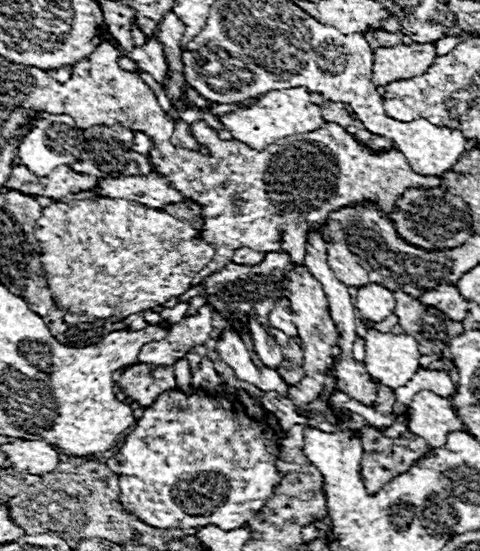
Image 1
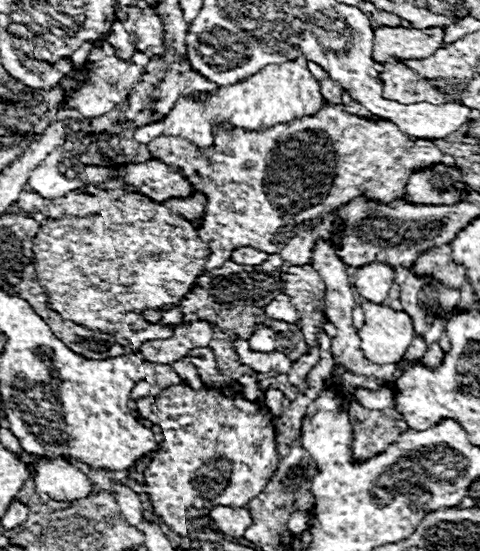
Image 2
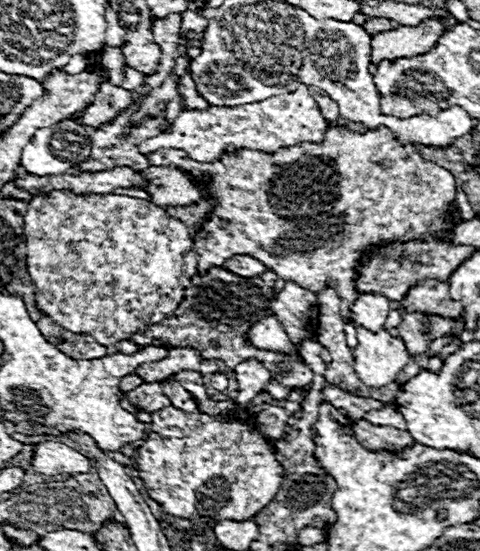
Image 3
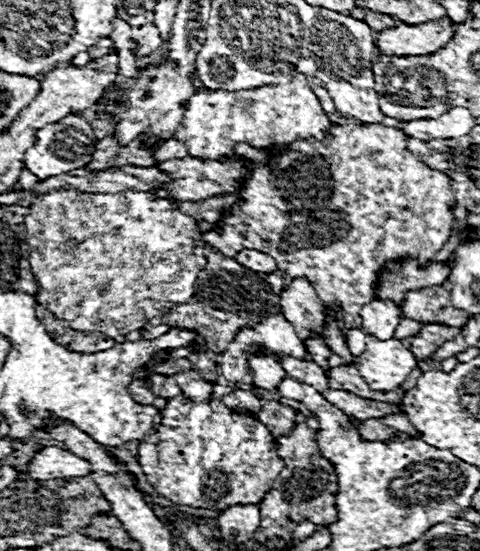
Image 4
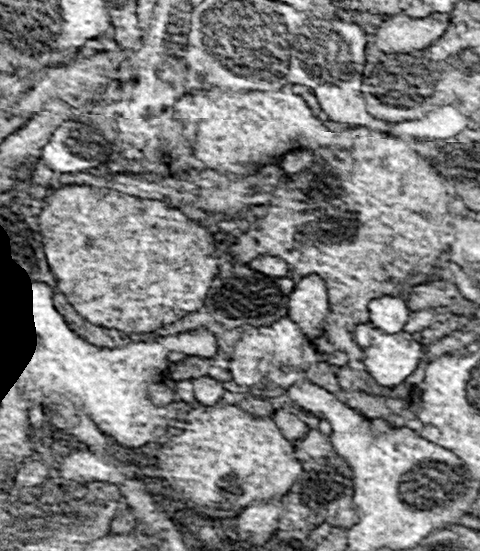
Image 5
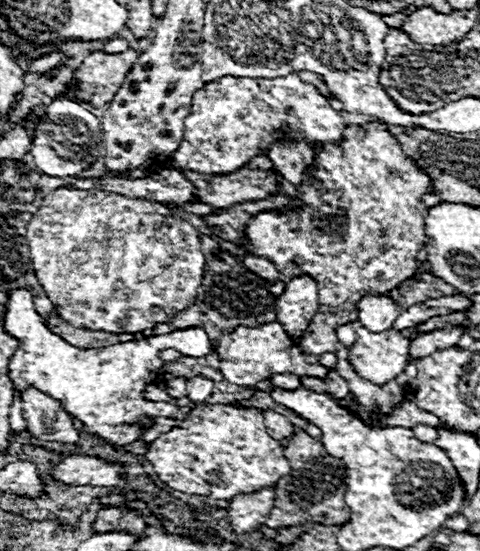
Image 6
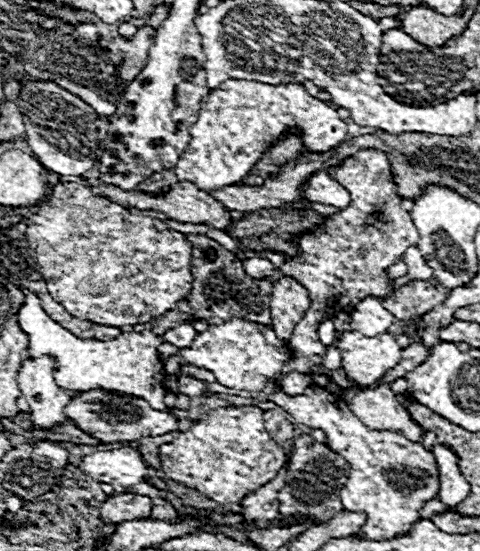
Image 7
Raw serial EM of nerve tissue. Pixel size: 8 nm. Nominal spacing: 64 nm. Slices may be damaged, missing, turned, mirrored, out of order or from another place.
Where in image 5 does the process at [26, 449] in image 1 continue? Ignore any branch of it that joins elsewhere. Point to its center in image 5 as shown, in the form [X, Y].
[82, 466]

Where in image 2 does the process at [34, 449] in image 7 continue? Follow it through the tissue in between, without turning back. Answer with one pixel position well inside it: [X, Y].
[18, 513]

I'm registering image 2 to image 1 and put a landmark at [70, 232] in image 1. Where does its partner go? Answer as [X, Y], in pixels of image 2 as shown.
[70, 249]

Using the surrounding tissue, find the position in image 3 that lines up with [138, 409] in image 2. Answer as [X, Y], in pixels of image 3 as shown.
[122, 401]

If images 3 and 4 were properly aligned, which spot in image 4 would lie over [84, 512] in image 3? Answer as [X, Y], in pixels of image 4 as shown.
[72, 516]

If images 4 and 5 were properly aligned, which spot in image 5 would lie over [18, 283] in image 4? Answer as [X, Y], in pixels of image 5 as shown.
[34, 273]

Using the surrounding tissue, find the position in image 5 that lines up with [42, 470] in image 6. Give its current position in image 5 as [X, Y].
[60, 463]

